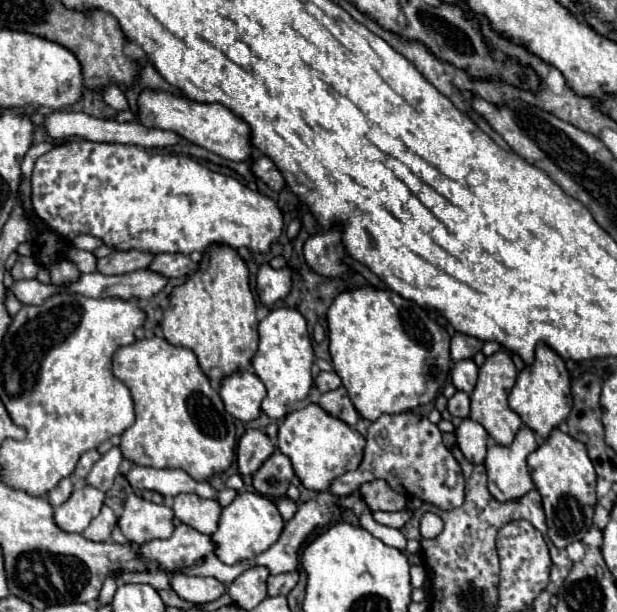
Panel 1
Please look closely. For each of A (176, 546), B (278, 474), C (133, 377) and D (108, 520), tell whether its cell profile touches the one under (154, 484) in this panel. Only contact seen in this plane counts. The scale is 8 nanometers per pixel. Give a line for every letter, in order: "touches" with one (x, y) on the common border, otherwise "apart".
A: apart
B: apart
C: touches (171, 468)
D: apart

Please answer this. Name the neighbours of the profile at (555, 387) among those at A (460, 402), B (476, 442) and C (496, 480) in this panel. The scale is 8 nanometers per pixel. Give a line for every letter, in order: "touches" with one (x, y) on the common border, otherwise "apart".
A: apart
B: apart
C: touches (533, 431)

